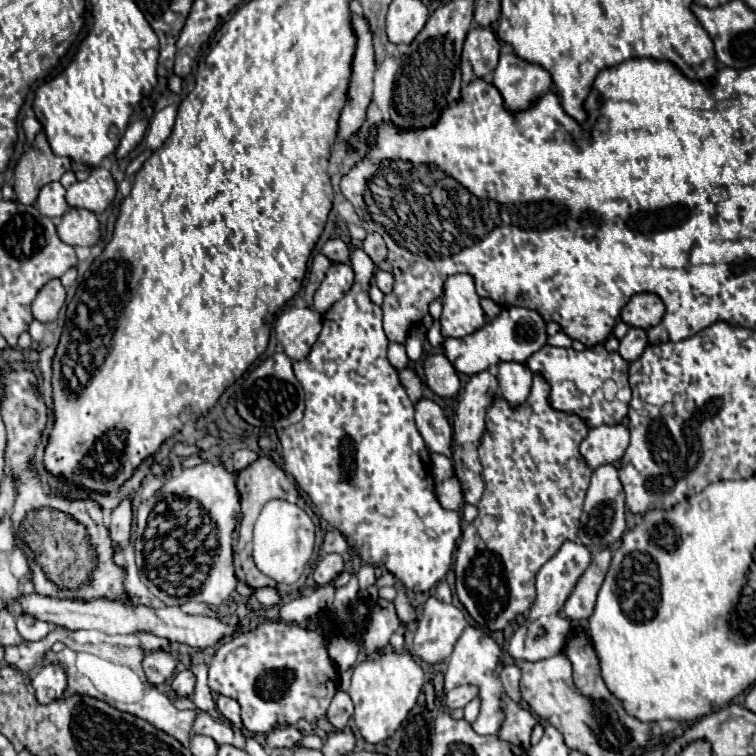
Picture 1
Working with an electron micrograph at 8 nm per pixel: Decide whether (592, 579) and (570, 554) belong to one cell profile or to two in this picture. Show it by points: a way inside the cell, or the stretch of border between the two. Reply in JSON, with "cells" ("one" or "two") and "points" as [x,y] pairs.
{"cells":"two","points":[[570,621],[564,615],[563,608],[565,602],[573,594],[579,578],[583,576],[589,564],[591,564],[593,554]]}

